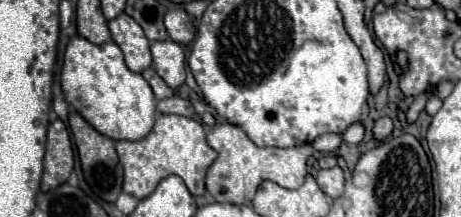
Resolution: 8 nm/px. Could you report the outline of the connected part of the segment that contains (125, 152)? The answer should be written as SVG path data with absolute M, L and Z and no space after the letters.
M158 115L154 129L144 139L116 141L116 151L124 169L122 191L138 199L148 197L168 175L182 177L194 197L204 195L204 177L210 163L216 159L216 151L206 143L204 127L196 119L180 115Z

